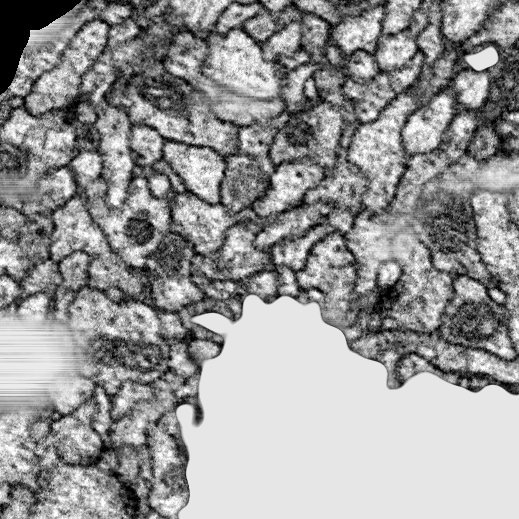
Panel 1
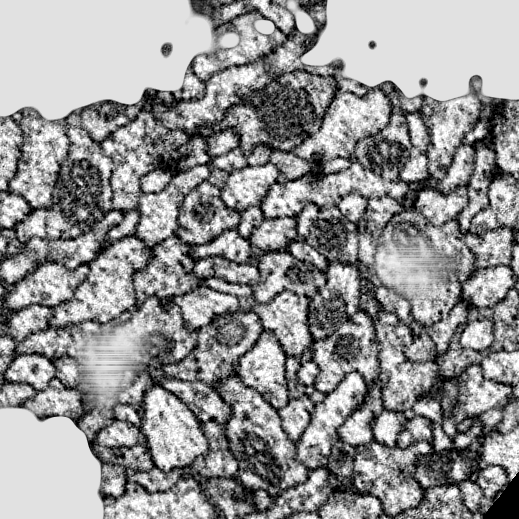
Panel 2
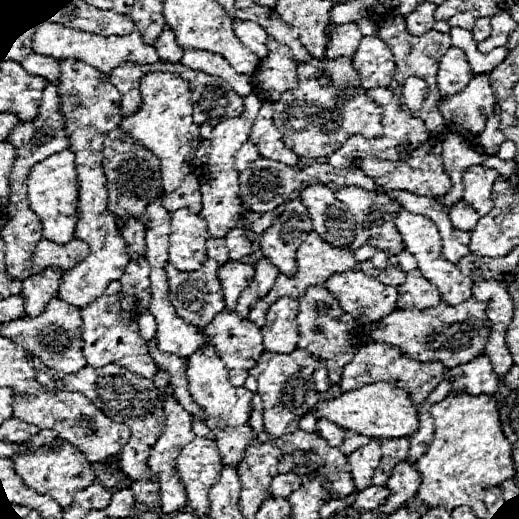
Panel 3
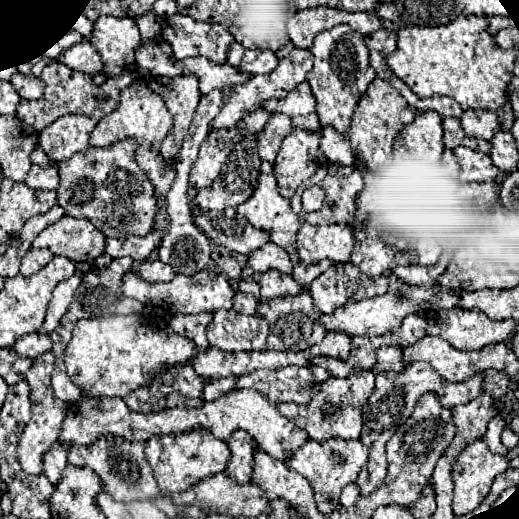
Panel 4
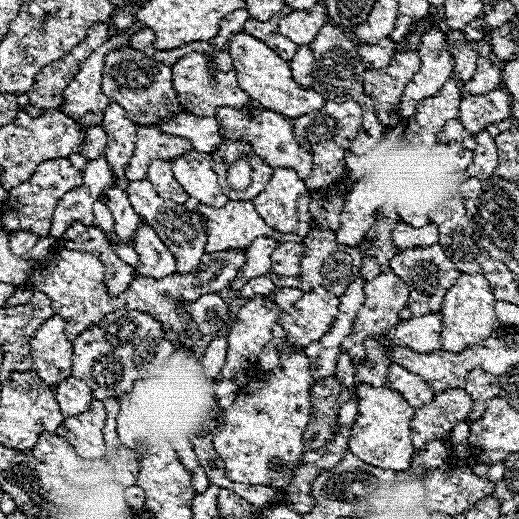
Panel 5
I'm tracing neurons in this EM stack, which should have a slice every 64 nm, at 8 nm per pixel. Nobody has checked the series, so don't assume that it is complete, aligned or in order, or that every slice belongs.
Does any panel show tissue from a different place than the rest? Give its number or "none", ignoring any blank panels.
none

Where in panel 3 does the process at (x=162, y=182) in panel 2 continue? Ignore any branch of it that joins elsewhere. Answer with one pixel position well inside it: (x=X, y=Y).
(x=147, y=326)

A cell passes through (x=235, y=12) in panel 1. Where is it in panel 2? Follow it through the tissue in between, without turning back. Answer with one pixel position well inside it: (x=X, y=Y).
(x=156, y=479)

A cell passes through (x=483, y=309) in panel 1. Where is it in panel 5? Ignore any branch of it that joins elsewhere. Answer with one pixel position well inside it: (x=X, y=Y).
(x=468, y=317)

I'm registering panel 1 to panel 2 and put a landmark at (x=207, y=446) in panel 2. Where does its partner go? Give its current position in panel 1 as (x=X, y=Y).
(x=208, y=73)

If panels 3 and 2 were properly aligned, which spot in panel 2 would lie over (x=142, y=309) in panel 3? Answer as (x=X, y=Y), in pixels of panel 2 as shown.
(x=167, y=171)

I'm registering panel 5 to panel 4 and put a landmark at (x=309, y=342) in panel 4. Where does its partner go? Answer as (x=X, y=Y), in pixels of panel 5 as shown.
(x=355, y=263)

